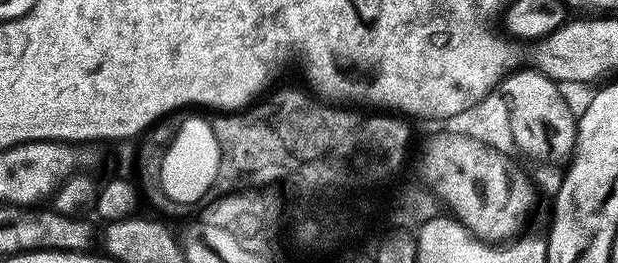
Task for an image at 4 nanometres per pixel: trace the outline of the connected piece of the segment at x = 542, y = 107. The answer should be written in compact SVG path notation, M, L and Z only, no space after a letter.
M525 68L509 75L499 90L508 101L516 149L537 160L549 162L545 164L564 163L576 149L577 116L565 100L562 87L543 73Z

